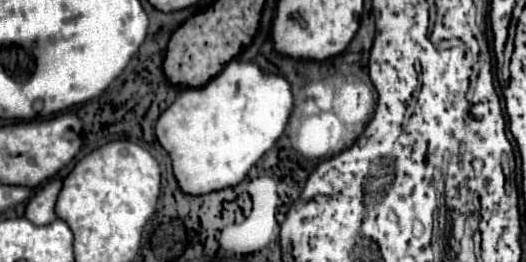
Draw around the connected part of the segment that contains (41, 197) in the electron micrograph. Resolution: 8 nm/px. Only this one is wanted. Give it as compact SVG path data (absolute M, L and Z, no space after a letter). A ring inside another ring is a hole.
M51 180L39 192L35 192L27 204L27 220L39 226L51 224L55 220L53 206L59 196L59 190L61 190L61 180ZM51 212L53 212L53 220L51 220Z

